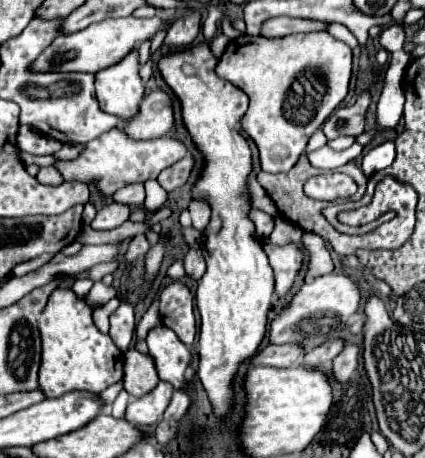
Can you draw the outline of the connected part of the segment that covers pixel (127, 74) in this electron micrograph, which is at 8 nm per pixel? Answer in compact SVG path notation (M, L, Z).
M132 50L122 62L100 70L94 84L102 110L120 116L120 120L132 118L144 98L144 86L138 76L138 52Z

